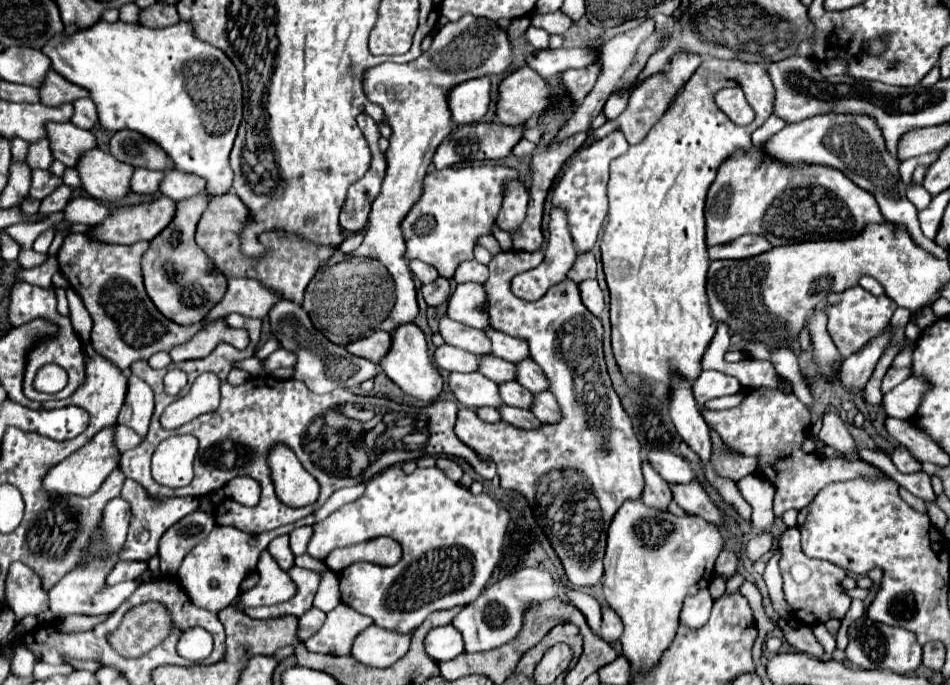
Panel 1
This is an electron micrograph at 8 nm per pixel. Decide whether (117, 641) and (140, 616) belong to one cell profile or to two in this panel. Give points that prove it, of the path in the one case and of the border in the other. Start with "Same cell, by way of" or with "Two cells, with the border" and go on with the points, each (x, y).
Same cell, by way of (123, 627)

